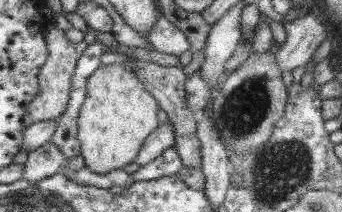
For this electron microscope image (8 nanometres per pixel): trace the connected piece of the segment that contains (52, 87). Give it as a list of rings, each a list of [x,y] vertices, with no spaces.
[[[54,23],[48,26],[46,36],[47,44],[49,44],[49,59],[39,73],[40,94],[27,108],[26,117],[23,120],[25,127],[31,127],[37,122],[59,120],[66,113],[70,104],[70,91],[76,73],[75,69],[82,56],[77,53],[77,43],[67,40],[64,30],[56,28]]]

